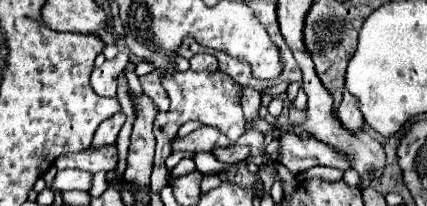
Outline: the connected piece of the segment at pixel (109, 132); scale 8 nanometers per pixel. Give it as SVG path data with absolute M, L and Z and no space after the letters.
M119 112L113 118L105 120L96 130L90 148L100 148L101 146L115 143L123 122L125 122L125 114L123 112Z

